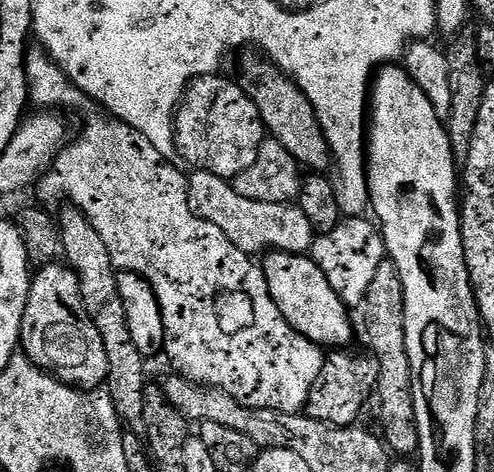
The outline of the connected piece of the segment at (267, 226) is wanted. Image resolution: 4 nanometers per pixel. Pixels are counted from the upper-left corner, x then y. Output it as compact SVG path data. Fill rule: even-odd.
M192 170L187 180L187 200L193 214L217 225L217 229L237 245L237 249L252 257L273 251L307 253L315 239L317 243L317 233L313 225L309 225L309 217L305 217L295 203L249 201L249 197L241 197L234 185L217 177L217 173Z

